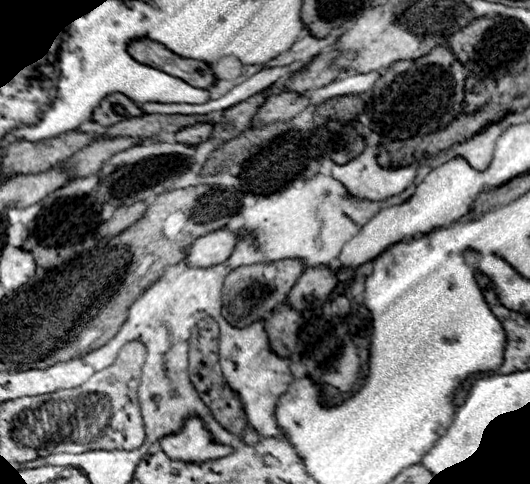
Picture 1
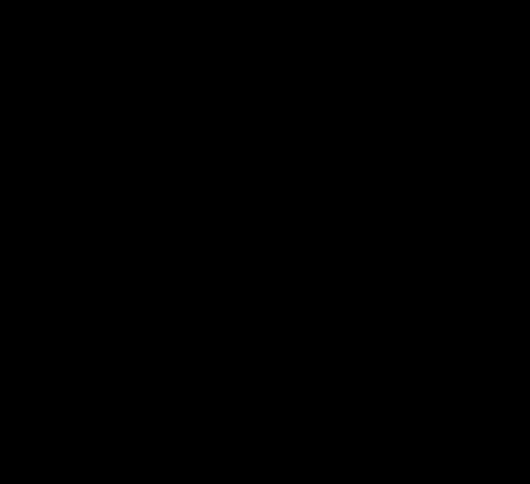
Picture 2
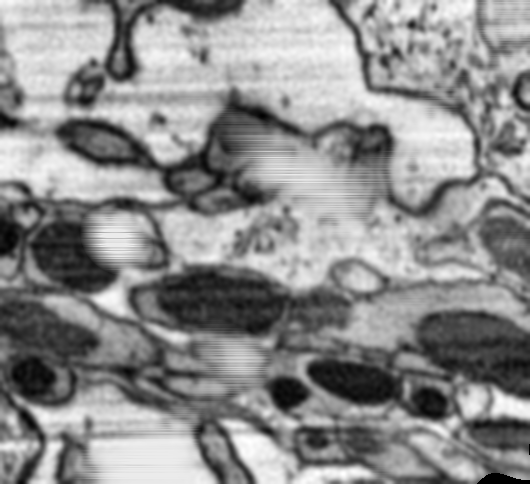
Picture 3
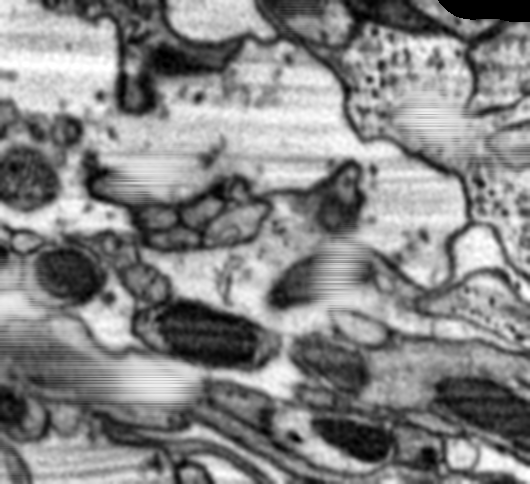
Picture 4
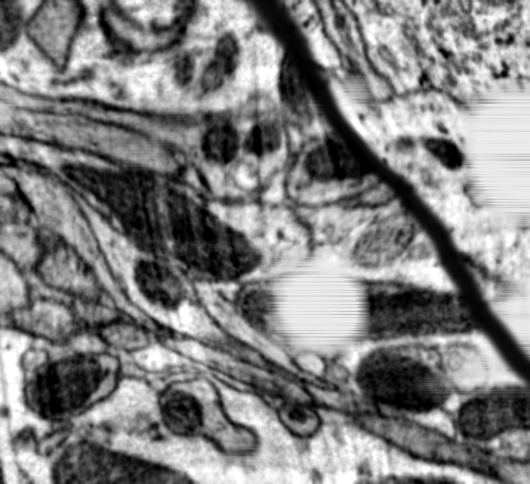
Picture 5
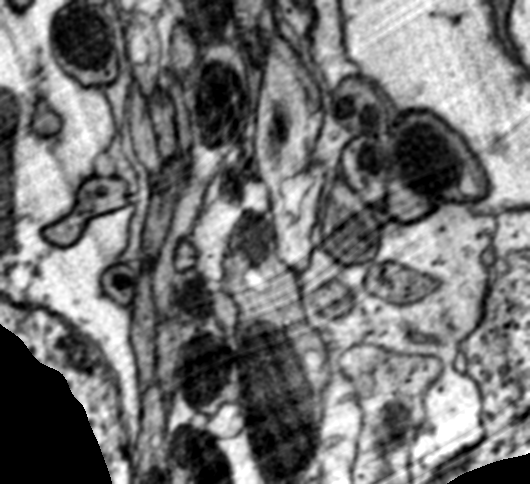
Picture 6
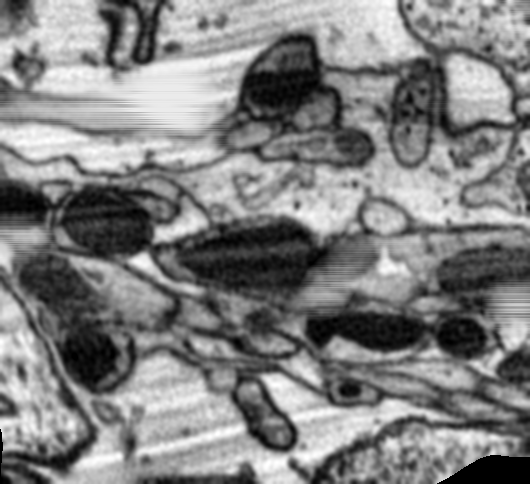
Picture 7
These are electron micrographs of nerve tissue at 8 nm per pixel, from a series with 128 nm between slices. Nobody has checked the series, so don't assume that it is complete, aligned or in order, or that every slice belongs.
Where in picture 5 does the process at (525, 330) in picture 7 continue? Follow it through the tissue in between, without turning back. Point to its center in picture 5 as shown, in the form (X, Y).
(465, 366)

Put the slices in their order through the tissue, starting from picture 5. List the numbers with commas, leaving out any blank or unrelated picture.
5, 6, 1, 7, 3, 4

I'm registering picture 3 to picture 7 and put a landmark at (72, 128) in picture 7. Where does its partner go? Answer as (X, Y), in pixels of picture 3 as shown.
(40, 146)

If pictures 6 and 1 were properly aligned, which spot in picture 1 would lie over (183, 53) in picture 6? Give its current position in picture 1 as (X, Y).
(361, 97)

